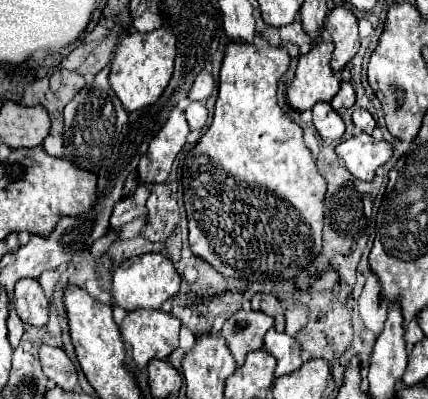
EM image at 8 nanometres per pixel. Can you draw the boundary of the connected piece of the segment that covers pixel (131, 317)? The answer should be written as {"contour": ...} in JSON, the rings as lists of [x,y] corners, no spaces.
{"contour":[[[137,310],[137,312],[129,312],[125,316],[119,330],[121,330],[123,340],[131,346],[131,358],[133,358],[135,366],[137,368],[147,368],[151,358],[155,358],[159,354],[159,358],[163,360],[179,346],[181,322],[175,316],[165,314],[163,310]]]}

